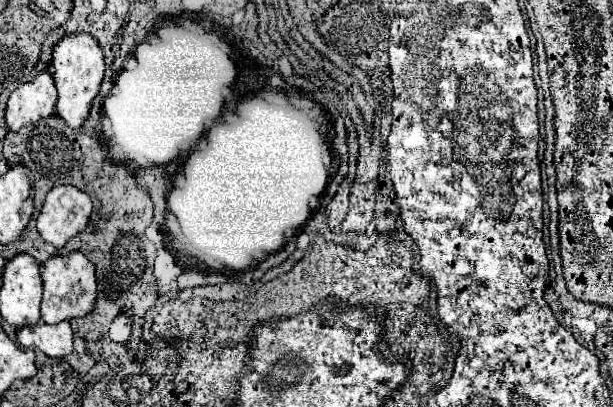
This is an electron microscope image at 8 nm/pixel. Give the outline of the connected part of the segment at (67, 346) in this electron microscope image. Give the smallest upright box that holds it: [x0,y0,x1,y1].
[17,320,73,358]

